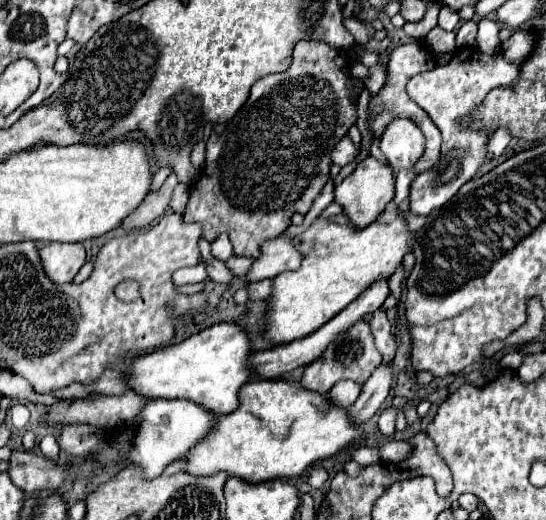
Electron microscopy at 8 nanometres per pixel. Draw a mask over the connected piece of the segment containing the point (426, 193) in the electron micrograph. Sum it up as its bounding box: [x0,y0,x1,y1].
[406,48,520,216]

